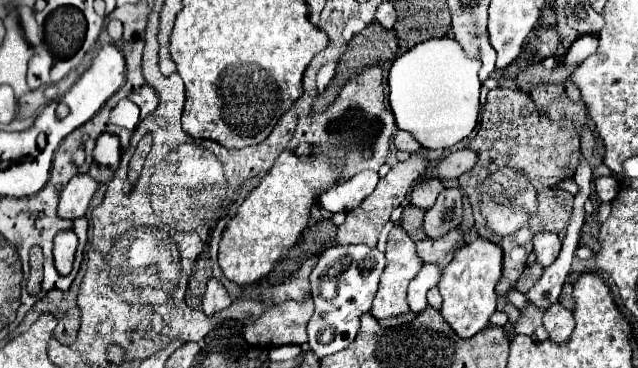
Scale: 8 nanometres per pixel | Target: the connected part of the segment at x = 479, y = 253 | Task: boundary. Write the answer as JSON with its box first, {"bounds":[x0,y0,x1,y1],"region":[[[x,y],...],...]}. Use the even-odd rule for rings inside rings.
{"bounds":[438,237,502,339],"region":[[[478,237],[470,245],[464,245],[454,255],[450,265],[444,267],[442,279],[438,283],[440,295],[444,299],[440,313],[460,337],[464,339],[472,337],[488,325],[490,315],[496,311],[494,287],[498,285],[500,277],[502,277],[502,249],[484,237]]]}

